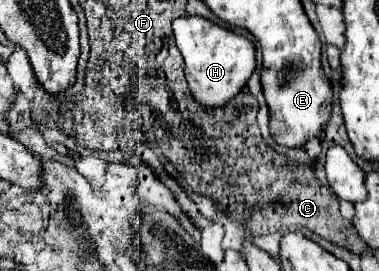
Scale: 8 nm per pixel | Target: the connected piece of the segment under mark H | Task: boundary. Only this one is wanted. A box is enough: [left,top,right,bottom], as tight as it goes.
[173,17,255,107]

